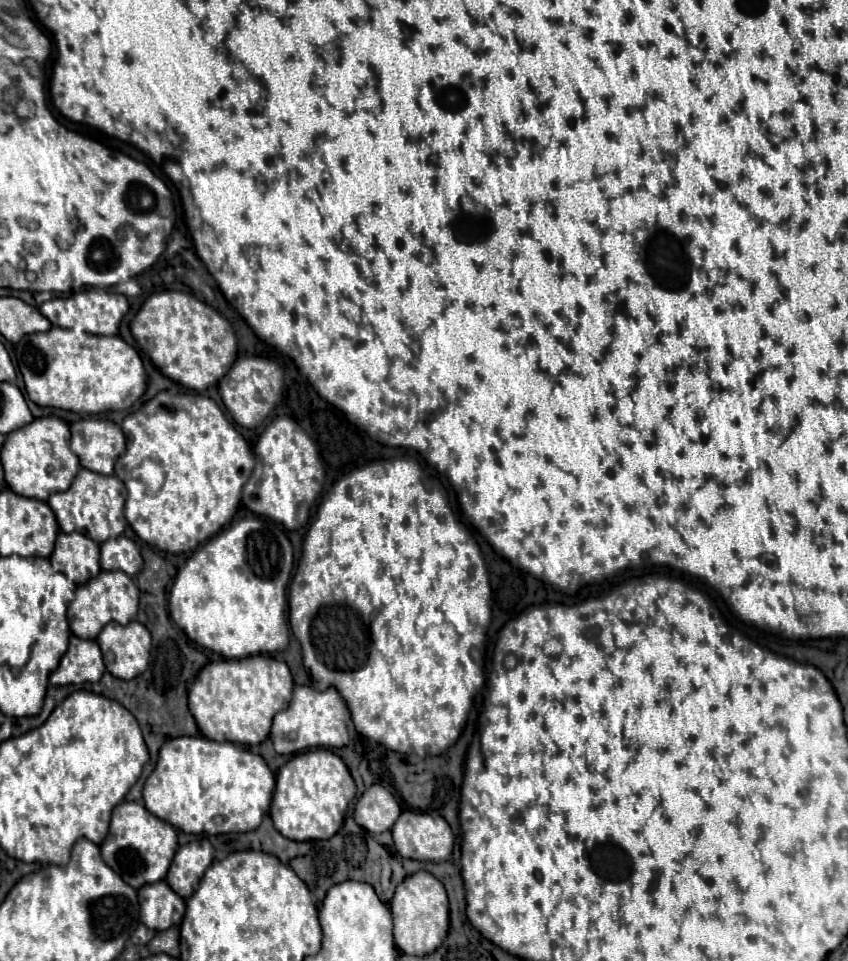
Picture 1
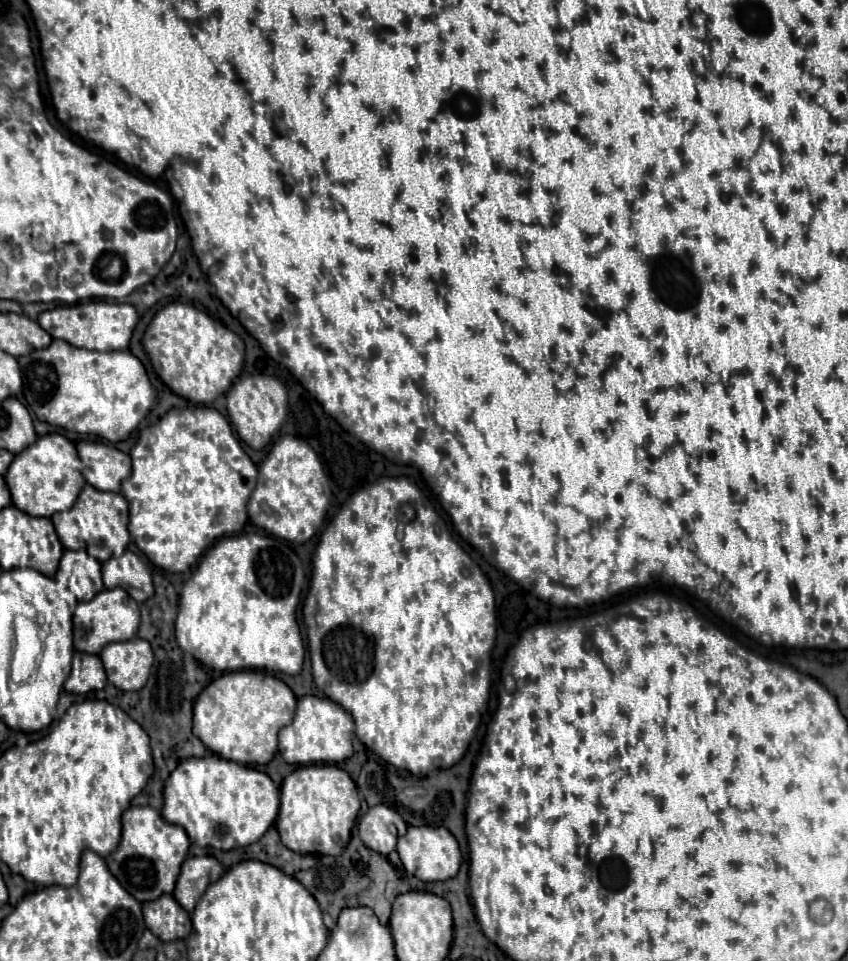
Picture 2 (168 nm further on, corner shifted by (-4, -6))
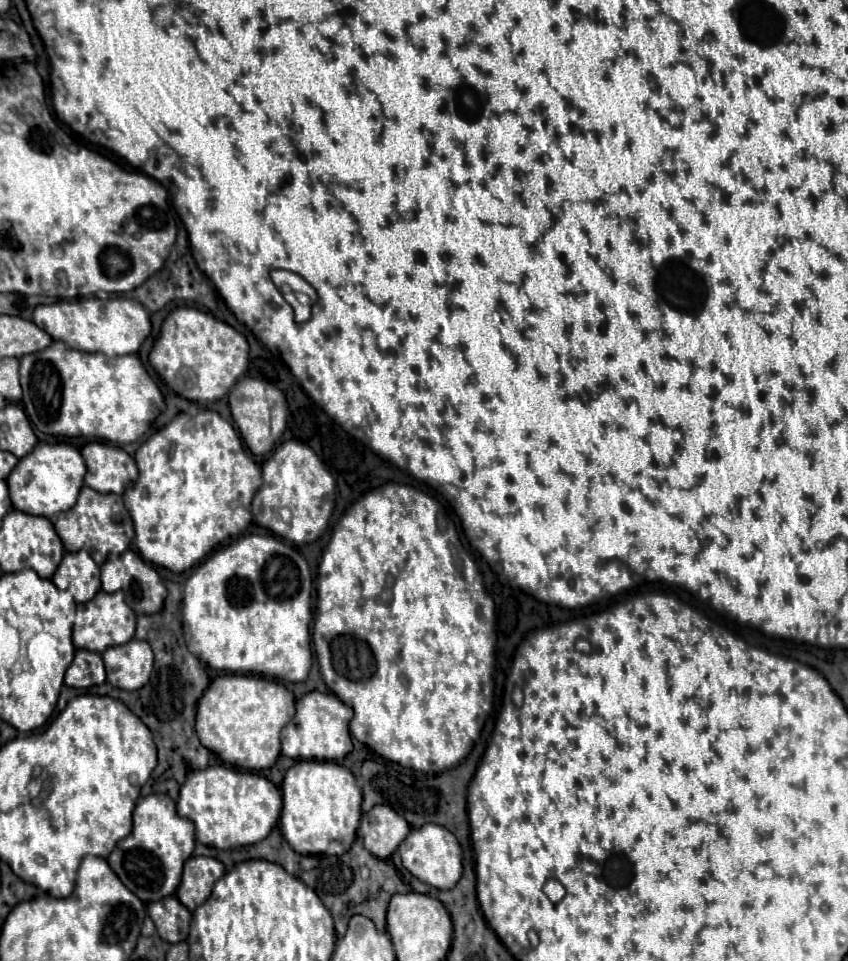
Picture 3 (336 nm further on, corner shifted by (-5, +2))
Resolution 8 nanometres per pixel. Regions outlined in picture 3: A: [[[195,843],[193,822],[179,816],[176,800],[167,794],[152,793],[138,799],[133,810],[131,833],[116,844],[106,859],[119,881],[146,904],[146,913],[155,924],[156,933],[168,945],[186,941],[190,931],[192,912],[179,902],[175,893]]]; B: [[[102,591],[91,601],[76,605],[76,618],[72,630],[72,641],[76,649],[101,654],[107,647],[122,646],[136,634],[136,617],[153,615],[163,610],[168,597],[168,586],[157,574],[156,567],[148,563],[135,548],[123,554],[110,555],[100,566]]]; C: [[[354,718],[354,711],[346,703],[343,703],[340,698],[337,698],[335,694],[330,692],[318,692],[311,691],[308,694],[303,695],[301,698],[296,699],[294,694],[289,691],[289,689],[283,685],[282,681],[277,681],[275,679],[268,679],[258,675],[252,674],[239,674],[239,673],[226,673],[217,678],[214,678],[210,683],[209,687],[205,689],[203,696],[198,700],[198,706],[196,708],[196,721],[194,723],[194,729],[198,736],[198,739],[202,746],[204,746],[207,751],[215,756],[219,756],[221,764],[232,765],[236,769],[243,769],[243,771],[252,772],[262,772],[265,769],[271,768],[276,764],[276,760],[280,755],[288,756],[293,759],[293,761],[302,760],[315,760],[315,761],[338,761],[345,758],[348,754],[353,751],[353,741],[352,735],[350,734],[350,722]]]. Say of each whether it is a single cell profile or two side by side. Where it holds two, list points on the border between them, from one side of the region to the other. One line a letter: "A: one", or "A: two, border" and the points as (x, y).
A: two, border (174, 895), (166, 895), (157, 901), (152, 901), (147, 906)
B: two, border (102, 591), (108, 593), (120, 592), (135, 617)
C: two, border (296, 699), (294, 714), (280, 730), (279, 745), (281, 753)

